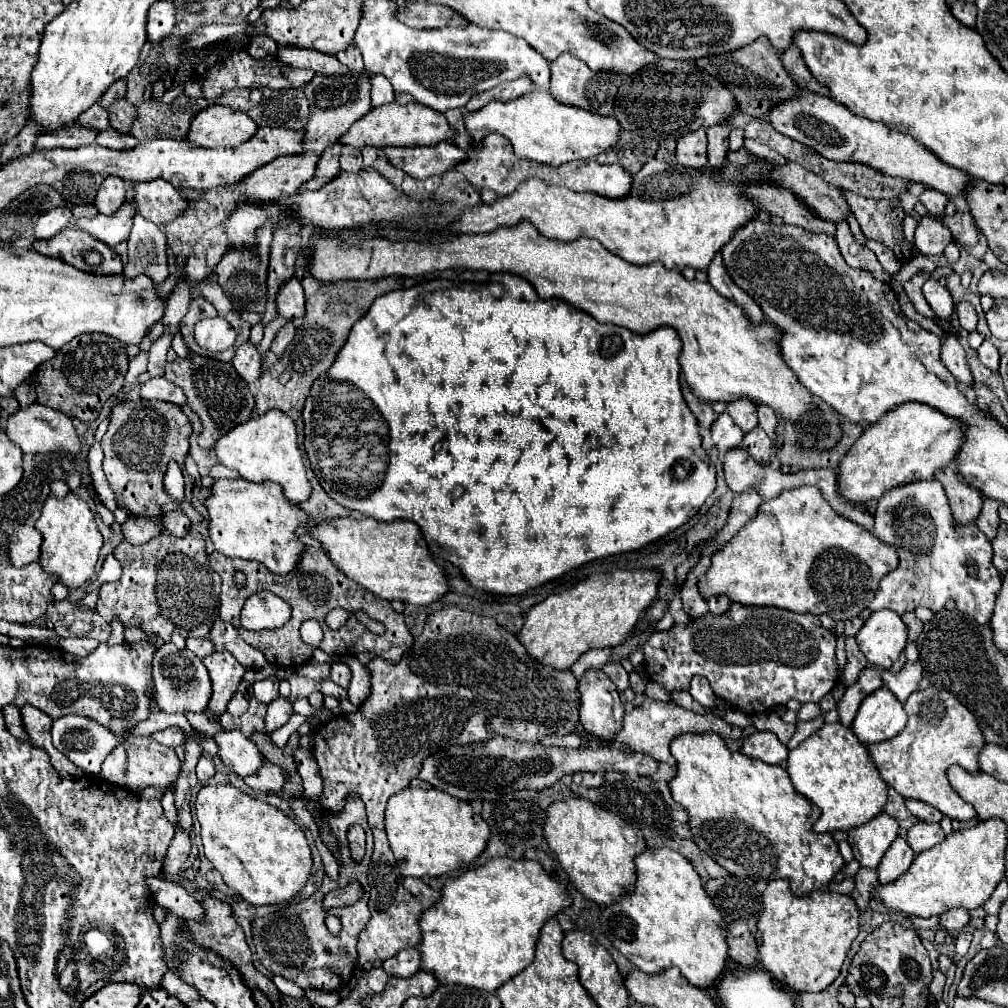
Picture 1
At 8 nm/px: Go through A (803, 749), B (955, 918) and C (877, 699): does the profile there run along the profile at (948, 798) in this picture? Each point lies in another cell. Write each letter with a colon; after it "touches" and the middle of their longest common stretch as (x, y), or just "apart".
A: touches (875, 766)
B: apart
C: touches (898, 732)

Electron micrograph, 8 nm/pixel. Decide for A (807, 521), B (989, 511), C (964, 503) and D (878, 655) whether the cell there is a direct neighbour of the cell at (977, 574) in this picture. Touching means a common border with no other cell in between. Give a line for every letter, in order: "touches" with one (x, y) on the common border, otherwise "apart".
A: touches (887, 571)
B: touches (981, 531)
C: touches (949, 504)
D: touches (888, 609)

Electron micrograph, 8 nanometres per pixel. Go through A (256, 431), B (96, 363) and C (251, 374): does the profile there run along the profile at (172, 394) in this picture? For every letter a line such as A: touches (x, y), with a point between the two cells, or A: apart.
A: apart
B: apart
C: apart

